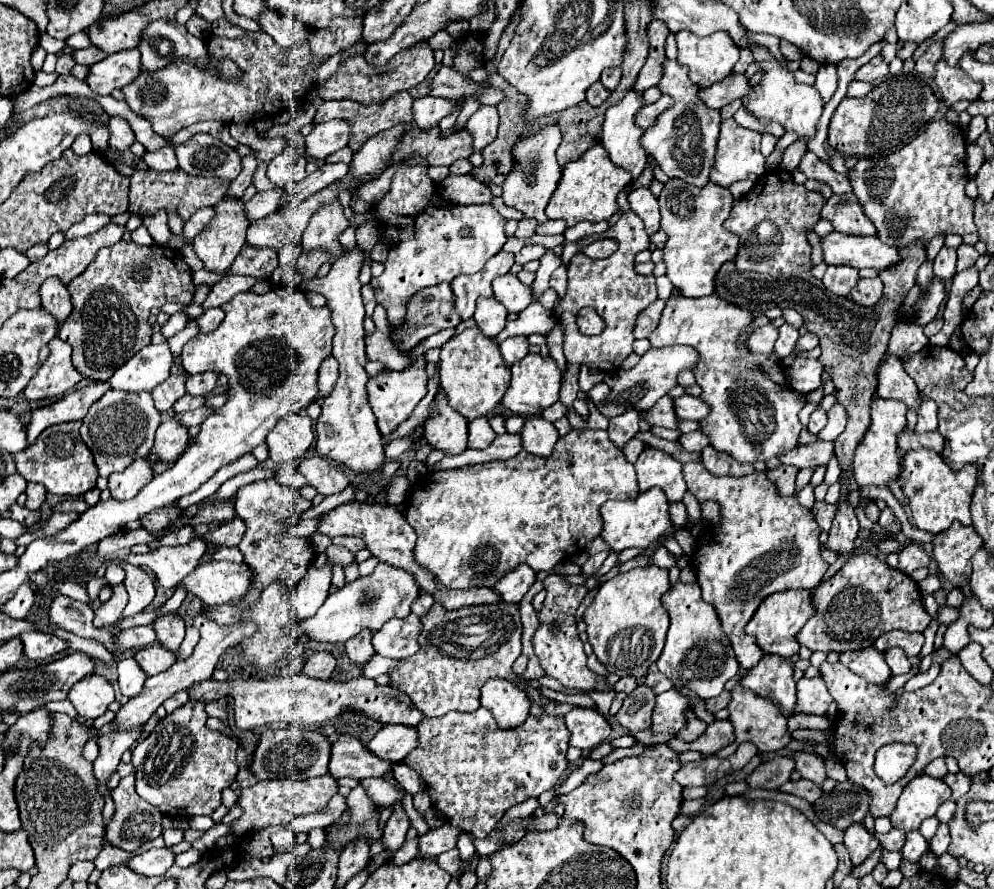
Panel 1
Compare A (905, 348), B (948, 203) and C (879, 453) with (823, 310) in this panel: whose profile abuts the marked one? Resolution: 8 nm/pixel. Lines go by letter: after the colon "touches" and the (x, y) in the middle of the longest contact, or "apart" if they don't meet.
A: touches (889, 338)
B: touches (912, 241)
C: touches (865, 433)

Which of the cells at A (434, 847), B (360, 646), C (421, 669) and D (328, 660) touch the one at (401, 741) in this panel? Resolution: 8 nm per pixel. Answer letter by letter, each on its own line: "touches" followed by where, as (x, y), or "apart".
A: apart
B: apart
C: apart
D: apart

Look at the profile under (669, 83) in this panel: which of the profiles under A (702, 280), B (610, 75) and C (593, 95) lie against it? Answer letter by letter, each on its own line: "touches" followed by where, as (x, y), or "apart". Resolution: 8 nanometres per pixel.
A: touches (690, 184)
B: apart
C: apart

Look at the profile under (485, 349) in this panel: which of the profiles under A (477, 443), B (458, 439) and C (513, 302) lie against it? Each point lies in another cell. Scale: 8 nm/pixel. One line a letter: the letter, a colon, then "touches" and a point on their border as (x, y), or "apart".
A: touches (477, 417)
B: touches (451, 406)
C: apart

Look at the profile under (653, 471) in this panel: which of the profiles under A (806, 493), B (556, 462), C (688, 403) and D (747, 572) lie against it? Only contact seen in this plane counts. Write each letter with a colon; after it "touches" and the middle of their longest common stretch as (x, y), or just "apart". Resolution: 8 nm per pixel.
A: apart
B: touches (636, 477)
C: apart
D: touches (684, 478)

